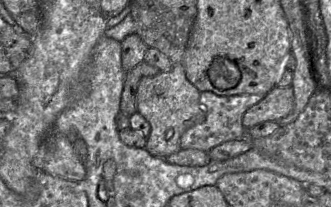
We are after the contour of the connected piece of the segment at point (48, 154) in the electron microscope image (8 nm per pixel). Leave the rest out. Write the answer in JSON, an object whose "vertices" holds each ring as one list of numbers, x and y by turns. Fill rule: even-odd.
{"vertices":[[54,126,41,143,32,163,40,171,68,180,83,182,86,177,85,164,76,154,73,143]]}

